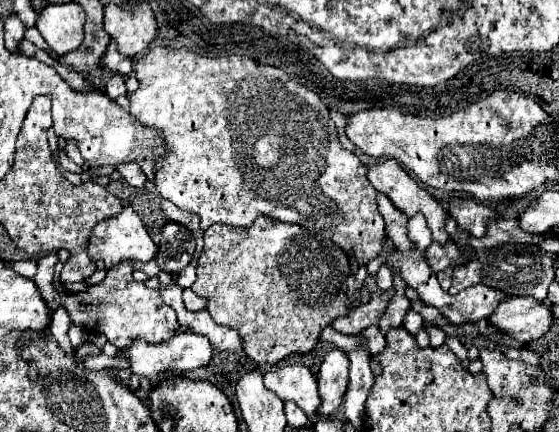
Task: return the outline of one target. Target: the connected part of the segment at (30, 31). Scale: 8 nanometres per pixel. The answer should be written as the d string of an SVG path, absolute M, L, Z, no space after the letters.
M36 27L27 28L24 34L25 39L32 42L34 45L36 45L38 48L46 51L51 57L53 58L61 58L58 54L55 54L53 50L48 46L48 44L45 42L41 34L39 34Z

